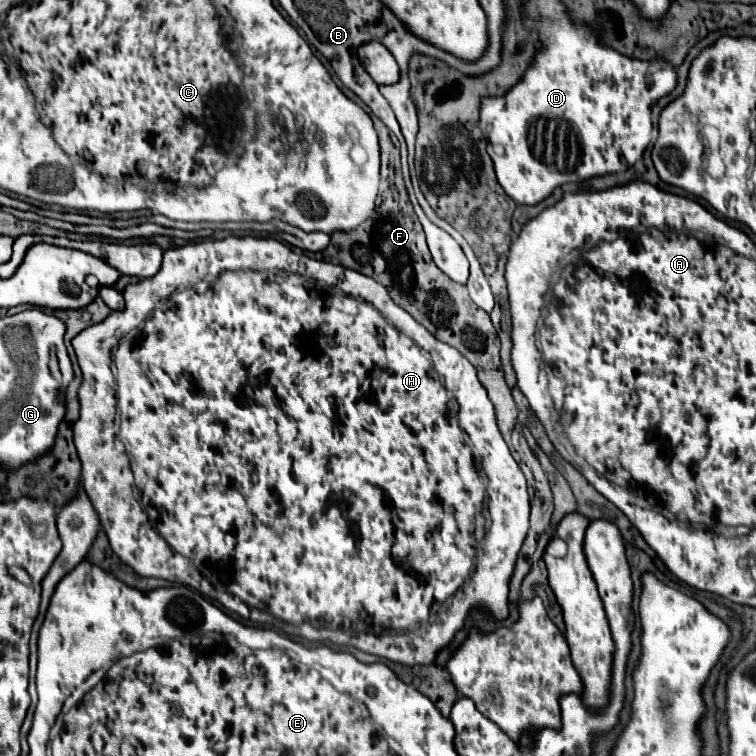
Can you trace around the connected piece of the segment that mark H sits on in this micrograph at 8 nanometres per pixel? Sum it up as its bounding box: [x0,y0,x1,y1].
[73,236,531,666]

